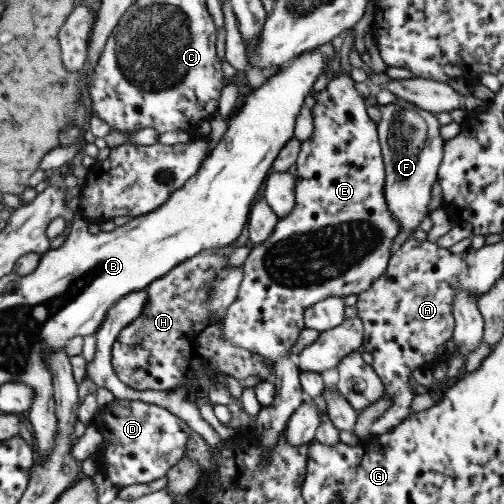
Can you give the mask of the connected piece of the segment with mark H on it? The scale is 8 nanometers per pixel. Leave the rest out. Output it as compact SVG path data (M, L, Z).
M233 247L221 250L202 249L147 286L147 302L141 316L118 334L111 349L114 373L126 387L134 390L160 390L160 392L184 387L196 397L197 379L204 374L211 379L212 384L217 382L217 377L220 375L230 376L237 381L249 376L258 376L260 381L270 381L274 368L265 362L262 355L233 346L223 336L223 325L228 315L228 308L236 300L240 282L244 278L242 264L224 269L232 251L234 251Z

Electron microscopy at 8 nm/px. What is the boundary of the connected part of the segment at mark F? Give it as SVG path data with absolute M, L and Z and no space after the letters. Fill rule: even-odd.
M398 96L396 102L378 106L381 112L377 133L381 144L385 168L384 196L390 214L396 218L401 230L412 231L429 215L432 186L443 159L444 143L436 113L414 108Z

